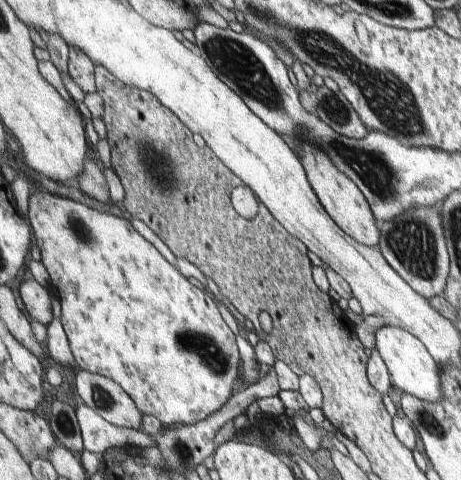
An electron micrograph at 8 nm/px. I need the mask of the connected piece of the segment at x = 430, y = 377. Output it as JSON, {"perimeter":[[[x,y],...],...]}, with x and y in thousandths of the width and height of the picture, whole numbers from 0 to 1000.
{"perimeter":[[[826,679],[813,698],[813,723],[844,767],[850,798],[874,819],[896,821],[922,835],[950,838],[957,831],[957,781],[946,746],[928,721],[887,688],[868,679]]]}

